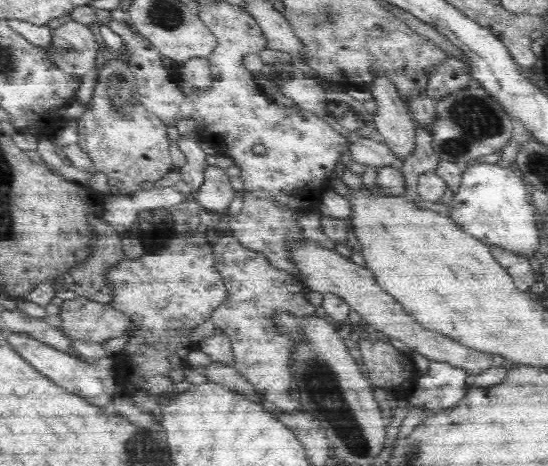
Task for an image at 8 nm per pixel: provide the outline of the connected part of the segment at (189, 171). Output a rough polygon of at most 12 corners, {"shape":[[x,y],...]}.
{"shape":[[198,137],[178,139],[185,154],[182,180],[198,189],[204,180],[207,153]]}

